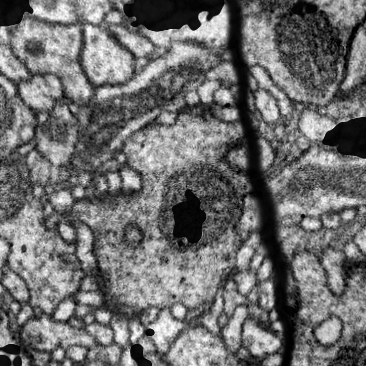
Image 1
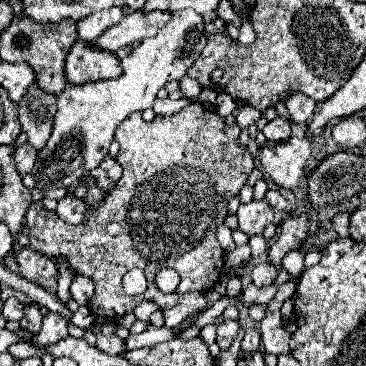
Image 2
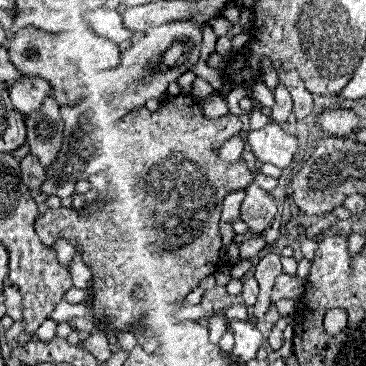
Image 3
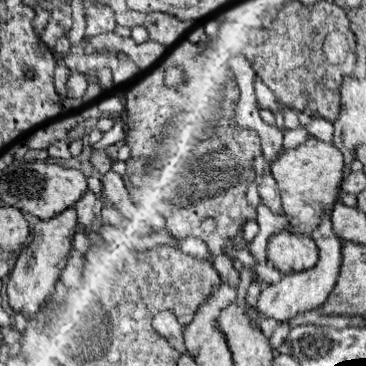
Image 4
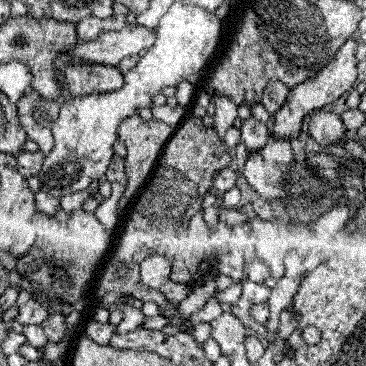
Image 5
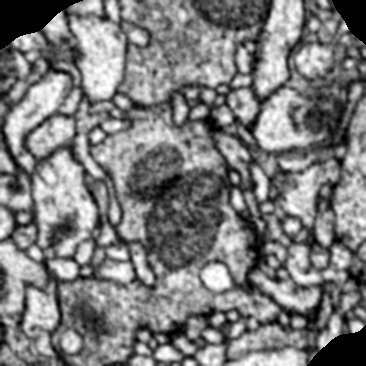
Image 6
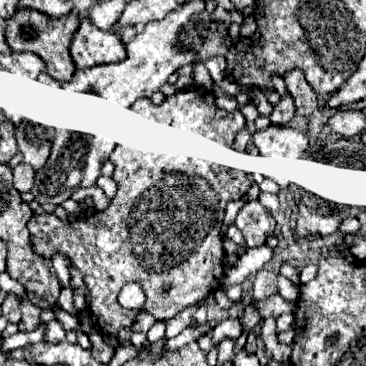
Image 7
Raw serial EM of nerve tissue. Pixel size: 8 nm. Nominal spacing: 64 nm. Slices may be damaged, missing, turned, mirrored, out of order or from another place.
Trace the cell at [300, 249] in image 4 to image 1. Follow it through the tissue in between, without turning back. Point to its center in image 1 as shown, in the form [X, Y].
[106, 62]

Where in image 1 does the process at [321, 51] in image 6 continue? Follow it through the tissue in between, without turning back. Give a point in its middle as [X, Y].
[317, 128]

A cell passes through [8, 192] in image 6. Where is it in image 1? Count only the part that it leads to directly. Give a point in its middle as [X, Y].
[56, 131]

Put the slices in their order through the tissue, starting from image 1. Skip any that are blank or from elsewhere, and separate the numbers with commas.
1, 3, 7, 2, 5, 6, 4

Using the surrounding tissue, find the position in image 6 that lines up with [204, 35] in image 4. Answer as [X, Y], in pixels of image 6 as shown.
[206, 325]

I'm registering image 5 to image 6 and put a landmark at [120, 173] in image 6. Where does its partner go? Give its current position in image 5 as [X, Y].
[138, 151]

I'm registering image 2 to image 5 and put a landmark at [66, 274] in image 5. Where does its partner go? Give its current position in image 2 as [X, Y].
[42, 270]

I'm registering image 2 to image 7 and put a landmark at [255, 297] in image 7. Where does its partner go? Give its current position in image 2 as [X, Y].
[257, 287]

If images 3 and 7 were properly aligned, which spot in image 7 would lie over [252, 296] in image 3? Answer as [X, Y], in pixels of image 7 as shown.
[251, 314]

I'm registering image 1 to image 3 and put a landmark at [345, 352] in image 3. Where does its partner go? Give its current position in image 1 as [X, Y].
[337, 362]

